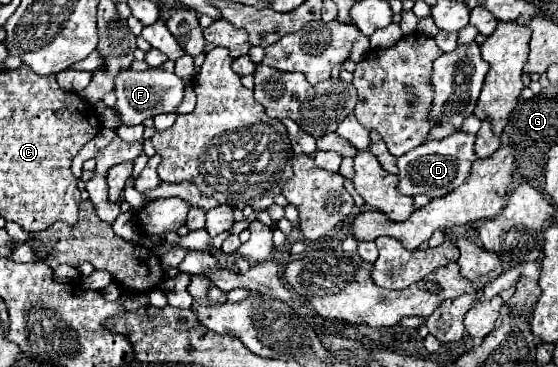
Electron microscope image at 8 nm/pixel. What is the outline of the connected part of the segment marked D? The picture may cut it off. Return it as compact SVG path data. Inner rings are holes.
M454 133L440 141L428 141L422 147L416 147L414 151L402 155L398 159L398 189L404 195L428 195L428 197L444 197L450 191L454 191L458 185L466 181L466 175L470 173L470 165L476 161L474 157L474 135L468 133Z

